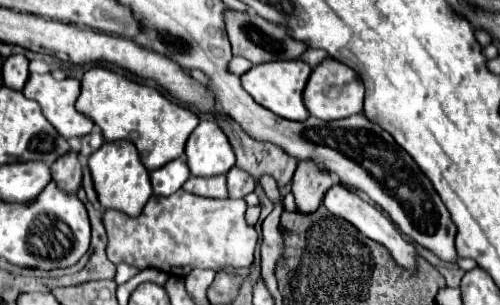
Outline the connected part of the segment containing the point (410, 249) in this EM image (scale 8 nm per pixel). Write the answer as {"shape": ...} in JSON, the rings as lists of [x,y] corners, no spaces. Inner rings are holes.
{"shape":[[[336,183],[336,185],[332,185],[332,187],[326,191],[322,203],[324,203],[324,207],[326,207],[332,215],[346,219],[346,221],[352,223],[362,235],[366,235],[368,239],[374,239],[376,243],[384,245],[384,247],[388,249],[388,253],[392,255],[392,259],[394,259],[400,267],[404,267],[404,269],[408,269],[408,271],[418,271],[418,263],[416,263],[418,251],[414,249],[414,245],[402,237],[402,233],[398,231],[398,227],[396,227],[378,207],[374,207],[370,201],[362,199],[356,191],[352,191],[350,187],[344,187],[344,185],[340,185],[340,183]]]}

